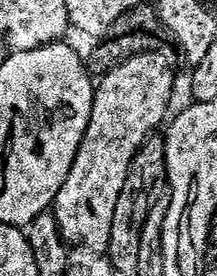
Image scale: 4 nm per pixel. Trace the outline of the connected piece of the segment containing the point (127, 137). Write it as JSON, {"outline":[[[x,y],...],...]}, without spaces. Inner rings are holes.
{"outline":[[[164,50],[139,54],[126,60],[126,64],[118,64],[118,68],[95,83],[86,132],[78,144],[70,172],[66,180],[62,180],[62,188],[58,188],[50,207],[65,243],[84,246],[87,250],[107,251],[110,220],[114,220],[114,200],[118,200],[118,192],[122,192],[122,184],[132,167],[132,157],[169,113],[172,62],[166,55]]]}

